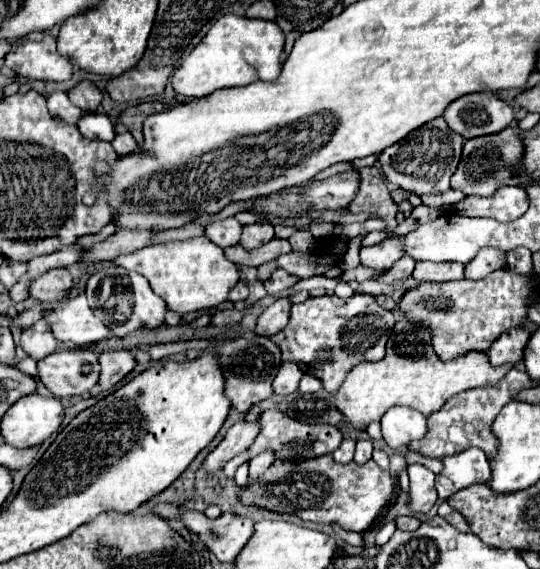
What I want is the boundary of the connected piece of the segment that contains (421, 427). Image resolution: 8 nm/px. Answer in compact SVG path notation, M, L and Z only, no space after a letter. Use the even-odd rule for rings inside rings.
M392 407L382 417L382 435L388 447L404 449L410 441L422 439L428 431L426 417L408 407Z

